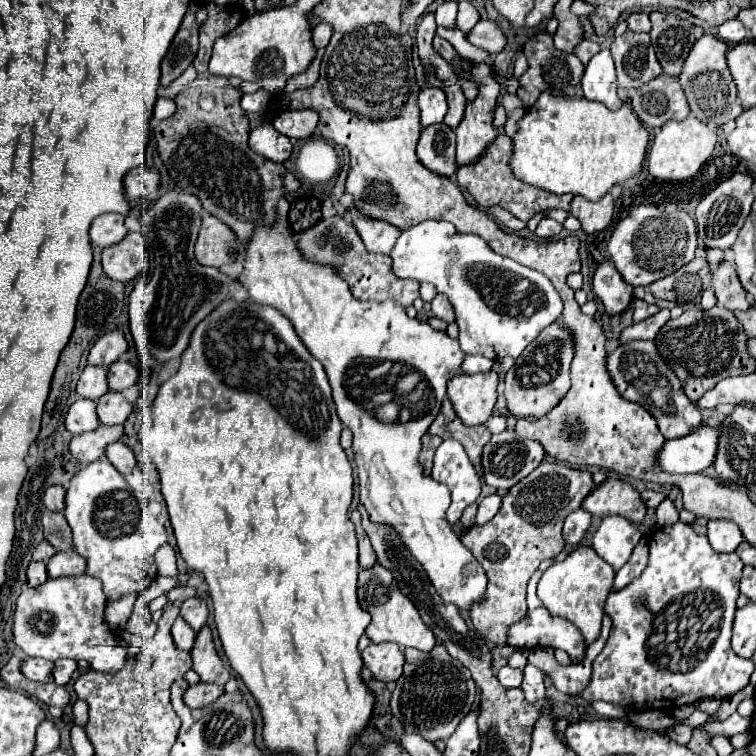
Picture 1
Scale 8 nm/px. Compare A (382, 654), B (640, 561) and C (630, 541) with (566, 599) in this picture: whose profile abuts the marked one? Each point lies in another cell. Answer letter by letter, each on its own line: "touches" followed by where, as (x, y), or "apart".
A: apart
B: touches (613, 579)
C: touches (603, 558)

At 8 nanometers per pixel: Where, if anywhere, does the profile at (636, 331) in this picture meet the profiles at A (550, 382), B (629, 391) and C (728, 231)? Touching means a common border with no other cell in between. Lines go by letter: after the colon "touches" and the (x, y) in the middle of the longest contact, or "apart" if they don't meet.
A: apart
B: touches (638, 339)
C: apart

